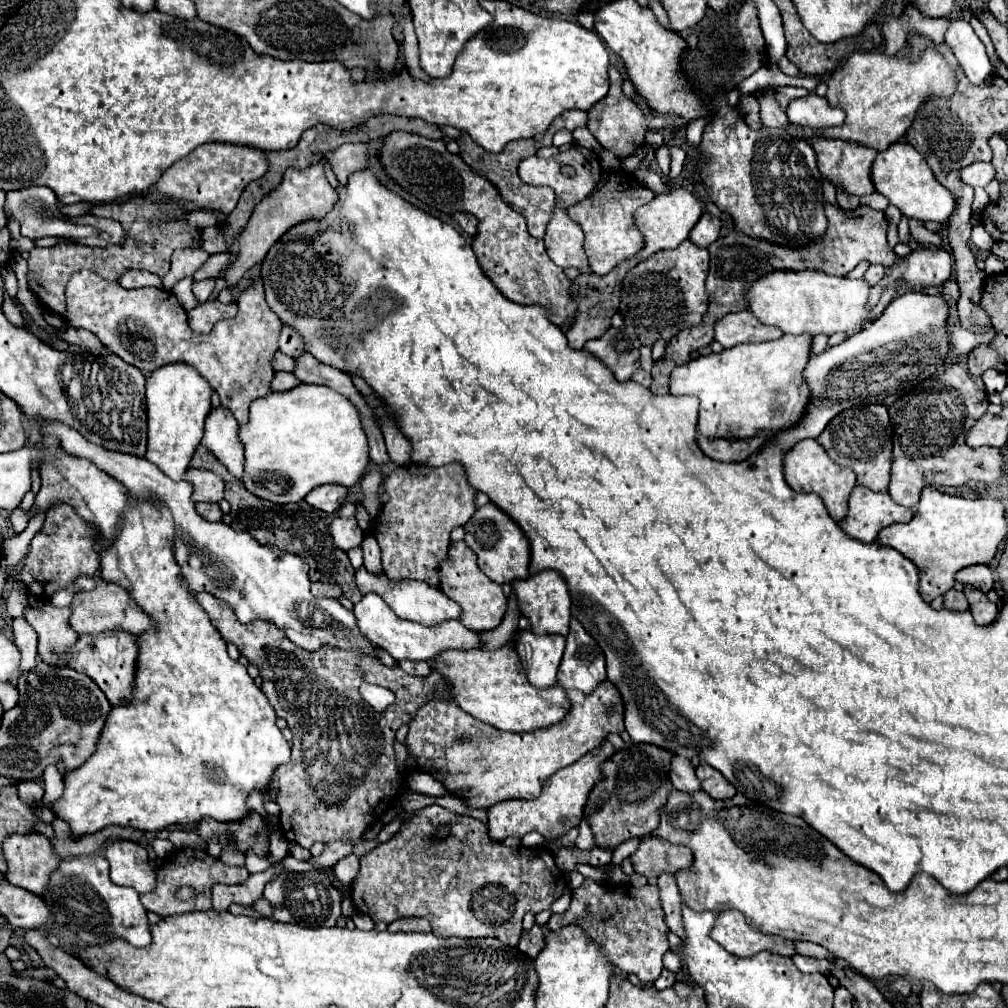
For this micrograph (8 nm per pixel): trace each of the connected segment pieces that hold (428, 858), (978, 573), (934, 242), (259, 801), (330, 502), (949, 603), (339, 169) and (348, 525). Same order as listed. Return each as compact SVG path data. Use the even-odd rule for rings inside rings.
M425 806L423 810L419 810L411 820L405 820L401 830L385 844L379 844L373 852L365 854L361 858L361 870L359 874L355 876L353 880L353 892L351 892L351 898L353 898L353 904L359 912L363 914L369 914L375 922L383 920L385 924L391 924L399 918L405 918L405 916L419 916L419 918L427 918L431 928L433 928L433 934L441 936L441 938L451 938L451 936L459 936L459 938L485 938L485 936L491 936L491 938L499 938L503 944L507 946L517 946L519 942L519 936L521 936L521 920L525 916L525 912L541 912L541 910L549 910L551 904L561 896L563 888L567 886L567 880L565 880L565 874L555 866L555 860L553 860L553 854L539 846L539 848L509 848L509 846L503 846L501 842L493 840L489 834L487 834L487 828L475 820L475 818L469 818L469 816L461 816L461 814L455 814L455 812L449 812L441 806ZM447 826L449 828L449 836L445 838L435 838L437 830Z
M969 566L969 568L963 568L959 574L957 574L957 580L963 582L963 584L973 584L975 588L979 588L981 592L989 592L993 588L993 574L987 566Z
M909 218L909 230L911 230L913 240L923 246L940 247L942 245L942 239L939 233L928 230L922 222L918 220Z
M252 792L247 800L247 805L251 810L261 815L263 818L268 817L268 813L264 809L263 797L259 792Z
M335 484L317 486L305 496L305 502L309 502L313 508L323 510L327 514L335 514L345 504L345 500L347 500L347 488Z
M949 590L945 594L945 608L951 608L951 610L969 610L969 602L967 602L963 592Z
M343 144L337 150L327 152L327 160L331 162L333 172L341 180L341 184L345 184L351 172L367 168L369 150L367 144Z
M335 516L331 526L329 526L329 534L333 538L333 542L337 544L337 548L341 548L343 552L357 548L363 540L363 532L357 526L355 518L343 518L343 516Z

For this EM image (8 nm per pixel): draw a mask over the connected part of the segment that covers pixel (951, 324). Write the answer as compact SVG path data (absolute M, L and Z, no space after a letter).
M949 302L949 318L945 322L945 334L951 344L951 352L955 352L959 358L967 356L969 352L973 352L983 344L991 344L993 338L999 334L999 328L995 326L981 326L981 332L975 332L971 326L963 328L955 310L957 306Z

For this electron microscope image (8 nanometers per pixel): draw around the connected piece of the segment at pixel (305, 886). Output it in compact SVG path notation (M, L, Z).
M307 872L307 874L285 874L265 886L263 896L273 906L275 922L289 922L305 928L319 926L335 926L335 920L341 916L341 894L333 888L329 876L325 872Z

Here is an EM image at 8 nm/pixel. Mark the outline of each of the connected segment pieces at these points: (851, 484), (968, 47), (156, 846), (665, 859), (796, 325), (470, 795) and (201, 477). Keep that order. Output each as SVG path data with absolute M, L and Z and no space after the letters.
M807 438L807 440L801 440L797 446L793 446L785 454L783 466L785 466L785 480L795 492L815 492L815 494L819 494L823 498L829 514L837 522L847 516L847 498L857 484L857 476L849 468L843 468L843 466L835 464L817 440Z
M955 16L949 24L949 30L945 32L945 44L953 50L971 84L983 84L991 76L993 70L985 52L985 44L961 16Z
M155 838L153 840L153 850L158 858L164 859L168 856L169 852L171 854L174 852L174 845L169 842L169 840L163 840L163 838Z
M645 836L635 854L631 854L635 872L643 876L659 876L663 872L677 872L693 866L693 852L689 846L671 844L659 836Z
M771 272L751 286L749 310L763 322L781 328L785 334L837 334L849 332L869 322L869 284L851 278L839 278L825 272Z
M609 680L589 696L583 692L567 692L567 696L571 710L559 724L523 734L501 732L461 712L459 706L427 704L409 722L407 748L423 772L431 772L449 792L461 794L469 806L487 810L509 798L533 800L541 794L541 786L549 776L597 748L605 734L625 730L623 704Z
M189 468L185 478L193 484L193 500L195 502L223 500L223 480L215 472L201 470L201 468Z

